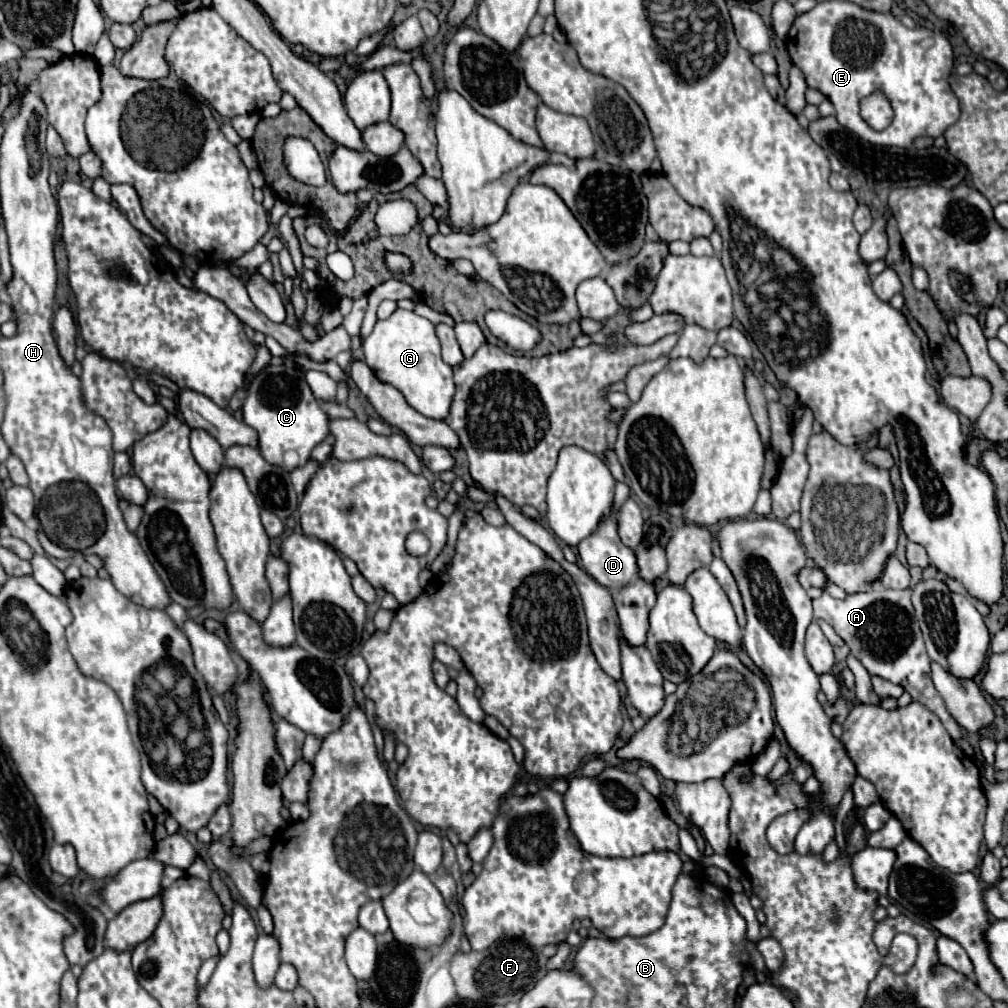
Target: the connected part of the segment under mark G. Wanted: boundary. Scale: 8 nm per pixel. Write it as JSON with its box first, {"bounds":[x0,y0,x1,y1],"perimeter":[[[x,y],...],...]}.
{"bounds":[362,309,454,419],"perimeter":[[[396,309],[388,319],[376,321],[374,331],[362,339],[362,349],[366,365],[380,381],[396,387],[412,409],[430,419],[446,417],[454,395],[452,367],[442,361],[436,327],[428,319],[416,315],[414,311]]]}

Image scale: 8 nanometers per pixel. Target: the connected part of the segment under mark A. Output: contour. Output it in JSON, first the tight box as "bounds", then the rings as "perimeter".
{"bounds":[814,589,962,741],"perimeter":[[[870,589],[860,593],[850,593],[844,599],[834,599],[828,593],[814,599],[814,617],[824,619],[834,627],[834,631],[850,647],[850,653],[868,669],[870,675],[878,675],[890,683],[902,685],[914,701],[926,705],[934,711],[946,731],[954,741],[962,739],[960,725],[950,717],[940,693],[934,689],[930,673],[930,657],[924,647],[922,631],[918,627],[914,607],[912,607],[912,589],[894,591],[894,589]]]}

